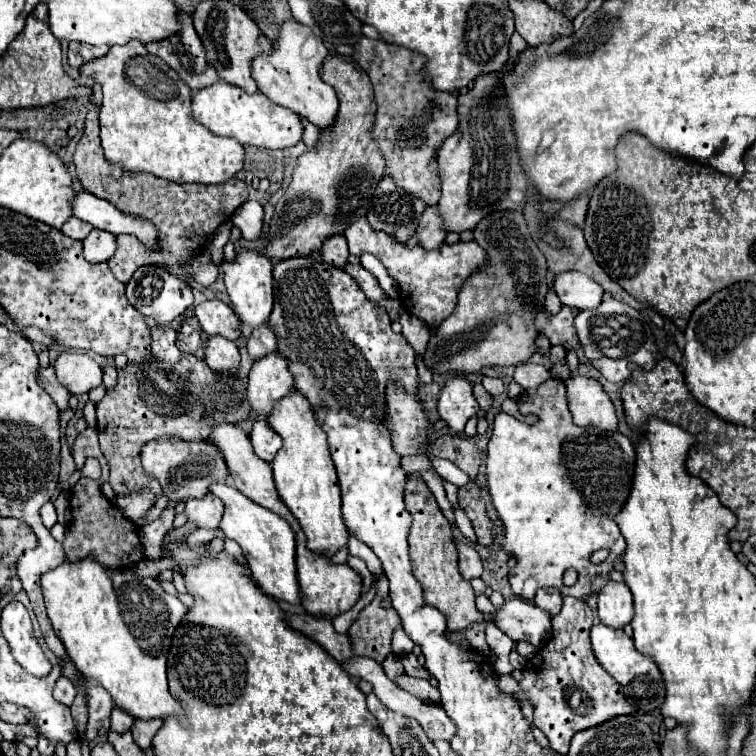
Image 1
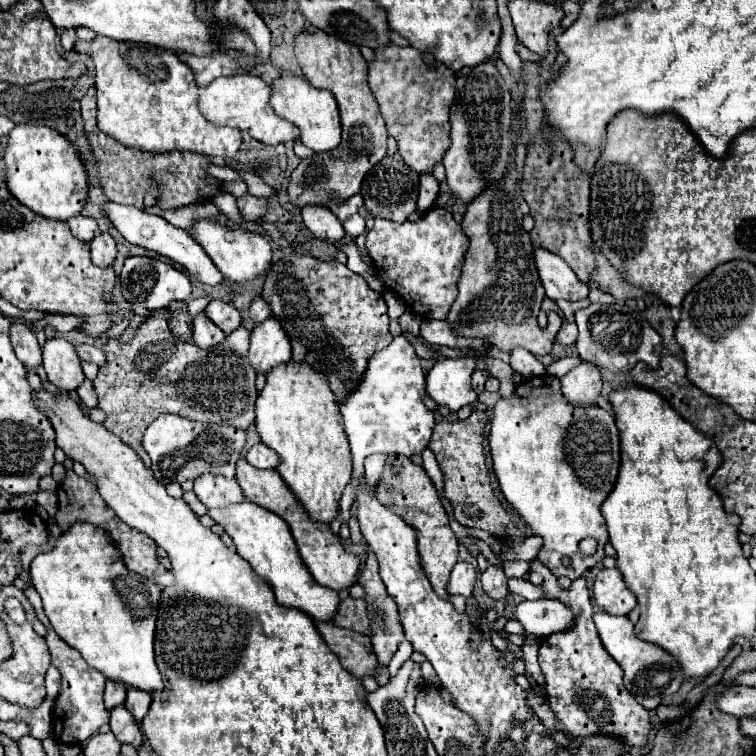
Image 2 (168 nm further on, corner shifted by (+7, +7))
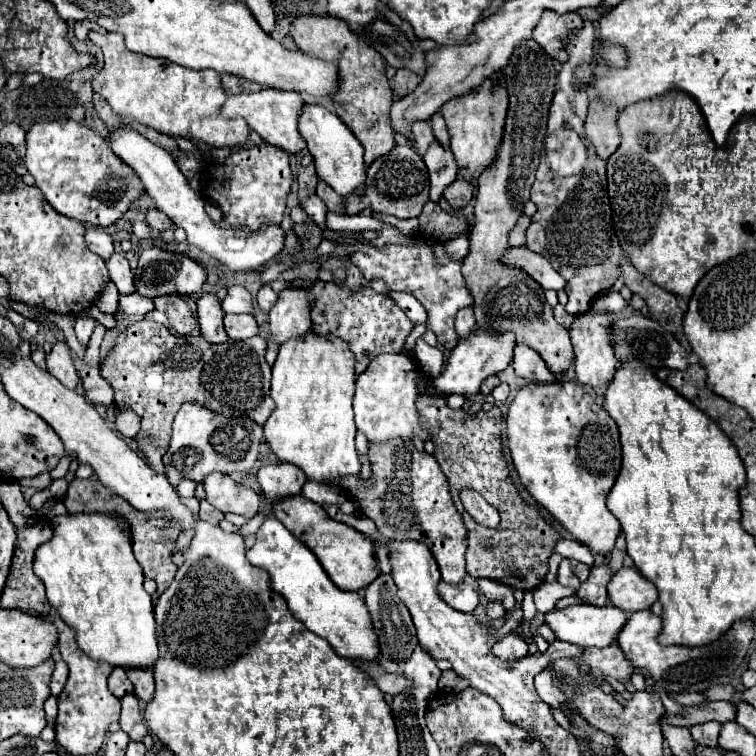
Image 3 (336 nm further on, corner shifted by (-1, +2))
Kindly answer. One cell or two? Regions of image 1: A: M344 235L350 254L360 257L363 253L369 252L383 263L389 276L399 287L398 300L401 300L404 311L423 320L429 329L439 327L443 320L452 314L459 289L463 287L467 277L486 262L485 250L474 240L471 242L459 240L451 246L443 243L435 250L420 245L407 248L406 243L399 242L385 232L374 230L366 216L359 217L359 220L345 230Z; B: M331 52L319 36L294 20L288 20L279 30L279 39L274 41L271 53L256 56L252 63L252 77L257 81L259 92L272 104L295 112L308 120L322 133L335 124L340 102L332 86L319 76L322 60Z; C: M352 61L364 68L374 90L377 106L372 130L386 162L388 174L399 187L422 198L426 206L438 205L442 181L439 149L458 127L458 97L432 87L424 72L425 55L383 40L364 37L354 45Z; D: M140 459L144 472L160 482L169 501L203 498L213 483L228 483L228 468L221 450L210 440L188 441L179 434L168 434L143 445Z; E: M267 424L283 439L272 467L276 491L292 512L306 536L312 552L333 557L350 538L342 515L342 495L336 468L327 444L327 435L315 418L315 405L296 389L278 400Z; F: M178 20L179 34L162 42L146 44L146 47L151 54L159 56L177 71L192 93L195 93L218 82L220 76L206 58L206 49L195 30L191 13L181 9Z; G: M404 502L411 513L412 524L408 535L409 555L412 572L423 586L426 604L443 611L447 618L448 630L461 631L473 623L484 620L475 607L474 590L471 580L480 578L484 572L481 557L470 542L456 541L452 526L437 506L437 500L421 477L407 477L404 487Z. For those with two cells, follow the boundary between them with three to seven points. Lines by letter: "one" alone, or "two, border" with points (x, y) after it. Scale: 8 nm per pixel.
A: one
B: one
C: one
D: one
E: one
F: one
G: two, border (456, 541), (457, 567), (459, 573), (470, 583)

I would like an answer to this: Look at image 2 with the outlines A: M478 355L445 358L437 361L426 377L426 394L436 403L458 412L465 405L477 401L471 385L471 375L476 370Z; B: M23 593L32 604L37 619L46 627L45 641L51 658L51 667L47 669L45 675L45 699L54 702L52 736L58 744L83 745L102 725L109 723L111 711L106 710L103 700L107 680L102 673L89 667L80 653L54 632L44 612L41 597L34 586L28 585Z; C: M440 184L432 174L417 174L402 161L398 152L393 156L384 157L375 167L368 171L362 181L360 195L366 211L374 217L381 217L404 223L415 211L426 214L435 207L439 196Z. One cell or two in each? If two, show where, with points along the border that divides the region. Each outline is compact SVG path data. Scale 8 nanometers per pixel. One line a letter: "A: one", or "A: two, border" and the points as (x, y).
A: one
B: two, border (51, 666), (61, 675), (60, 689), (54, 702)
C: two, border (420, 175), (418, 177), (416, 200), (417, 210)

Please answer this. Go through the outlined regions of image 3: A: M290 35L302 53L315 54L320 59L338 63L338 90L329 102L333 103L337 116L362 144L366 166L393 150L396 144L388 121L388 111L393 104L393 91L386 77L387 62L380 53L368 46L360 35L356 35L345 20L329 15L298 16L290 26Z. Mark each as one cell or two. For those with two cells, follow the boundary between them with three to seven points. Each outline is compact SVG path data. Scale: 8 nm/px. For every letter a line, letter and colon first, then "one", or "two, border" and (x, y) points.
A: one

